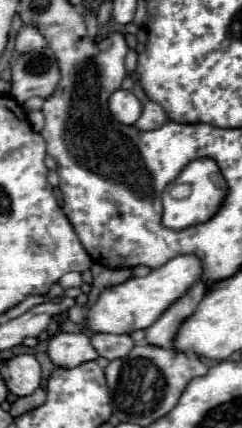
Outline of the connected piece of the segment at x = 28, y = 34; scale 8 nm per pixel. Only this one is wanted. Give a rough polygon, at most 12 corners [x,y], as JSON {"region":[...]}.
{"region":[[24,25],[16,37],[16,51],[44,49],[46,39],[36,27]]}

